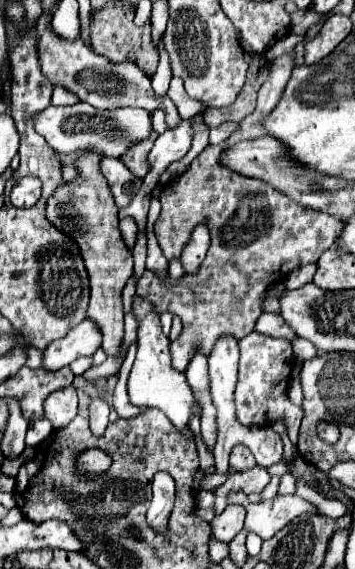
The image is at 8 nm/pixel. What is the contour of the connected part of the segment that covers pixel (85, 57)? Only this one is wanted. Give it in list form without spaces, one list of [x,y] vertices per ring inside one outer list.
[[[46,28],[38,44],[38,62],[40,62],[40,70],[52,84],[76,92],[82,102],[88,102],[96,108],[112,110],[120,106],[138,106],[138,108],[146,108],[148,112],[152,112],[154,108],[162,108],[168,129],[176,128],[176,124],[180,124],[182,120],[178,116],[174,102],[168,96],[156,98],[150,80],[136,64],[132,62],[112,64],[110,60],[104,60],[104,56],[98,56],[88,46],[84,46],[82,40],[62,40],[60,36],[52,34],[50,28]]]

